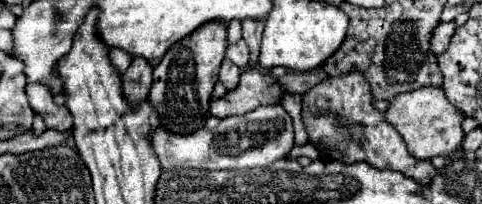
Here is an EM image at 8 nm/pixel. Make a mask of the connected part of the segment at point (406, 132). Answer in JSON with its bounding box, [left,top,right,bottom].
[384,86,464,160]

